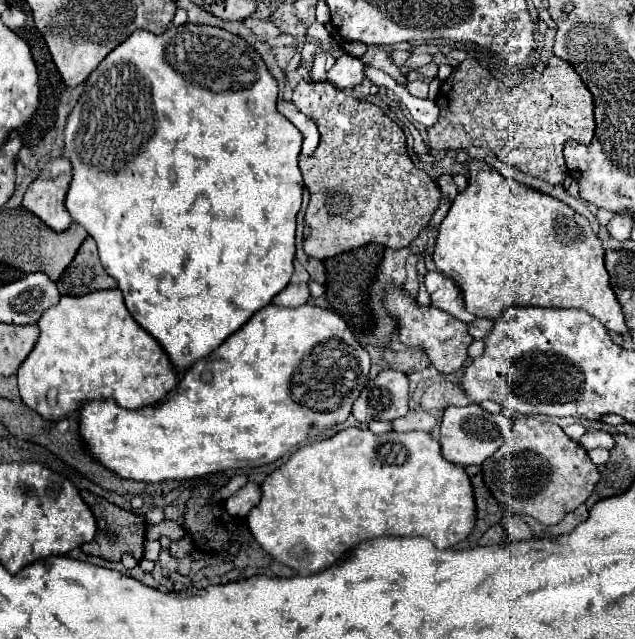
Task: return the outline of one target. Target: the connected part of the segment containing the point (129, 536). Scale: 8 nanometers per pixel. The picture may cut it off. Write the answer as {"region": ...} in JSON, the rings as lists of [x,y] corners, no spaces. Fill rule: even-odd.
{"region":[[[82,490],[80,496],[90,506],[92,514],[96,518],[96,524],[98,524],[98,532],[96,532],[94,540],[90,544],[84,544],[82,550],[86,554],[90,554],[90,556],[100,556],[100,558],[112,560],[112,562],[118,562],[122,558],[122,554],[132,554],[136,560],[142,560],[144,528],[146,528],[144,516],[138,516],[138,514],[132,514],[132,512],[128,512],[124,508],[118,508],[118,506],[110,504],[108,500],[104,500],[104,498],[92,496],[92,492],[88,492],[88,490]]]}

